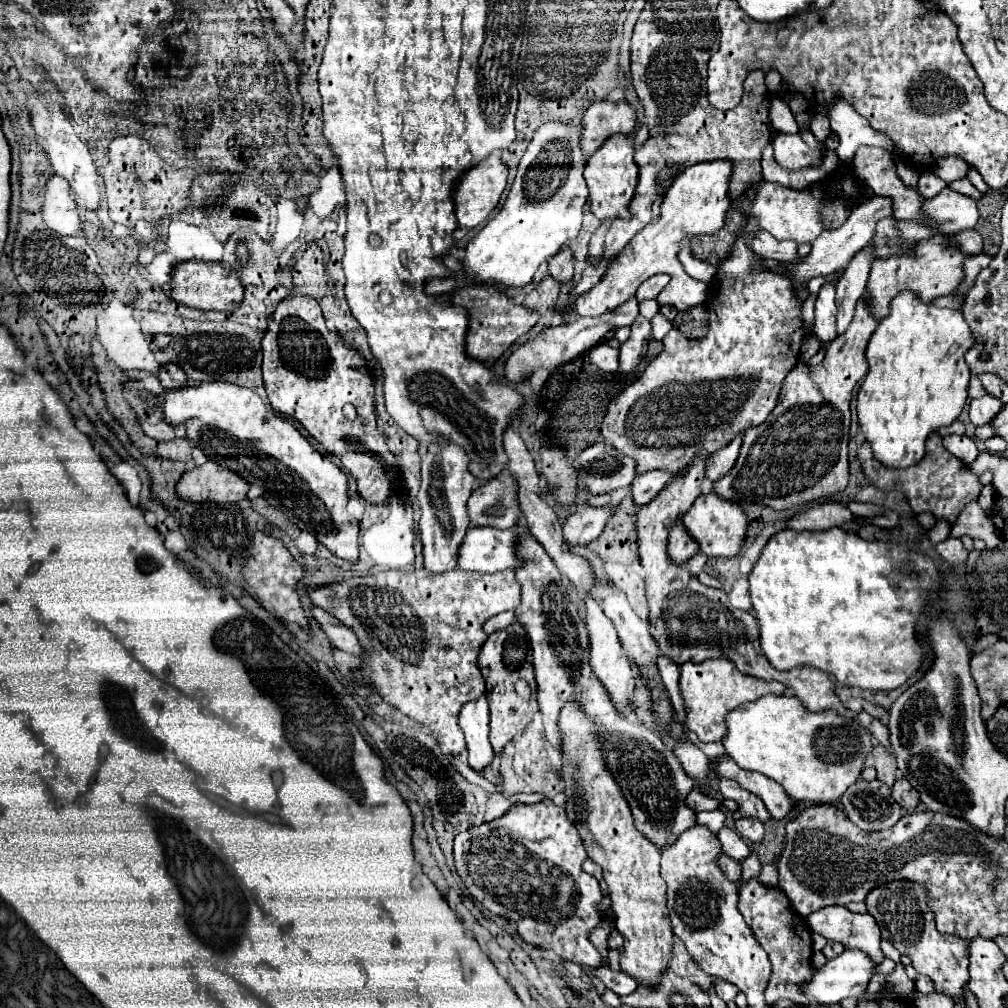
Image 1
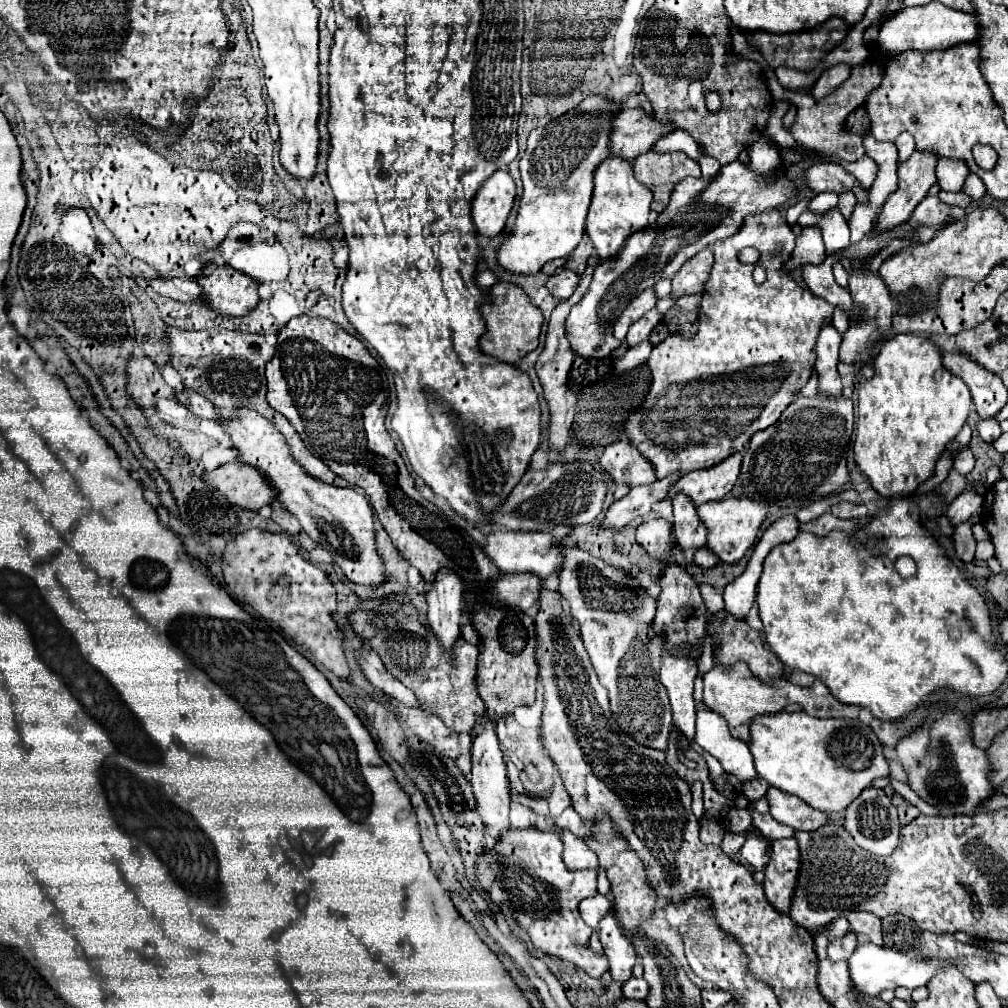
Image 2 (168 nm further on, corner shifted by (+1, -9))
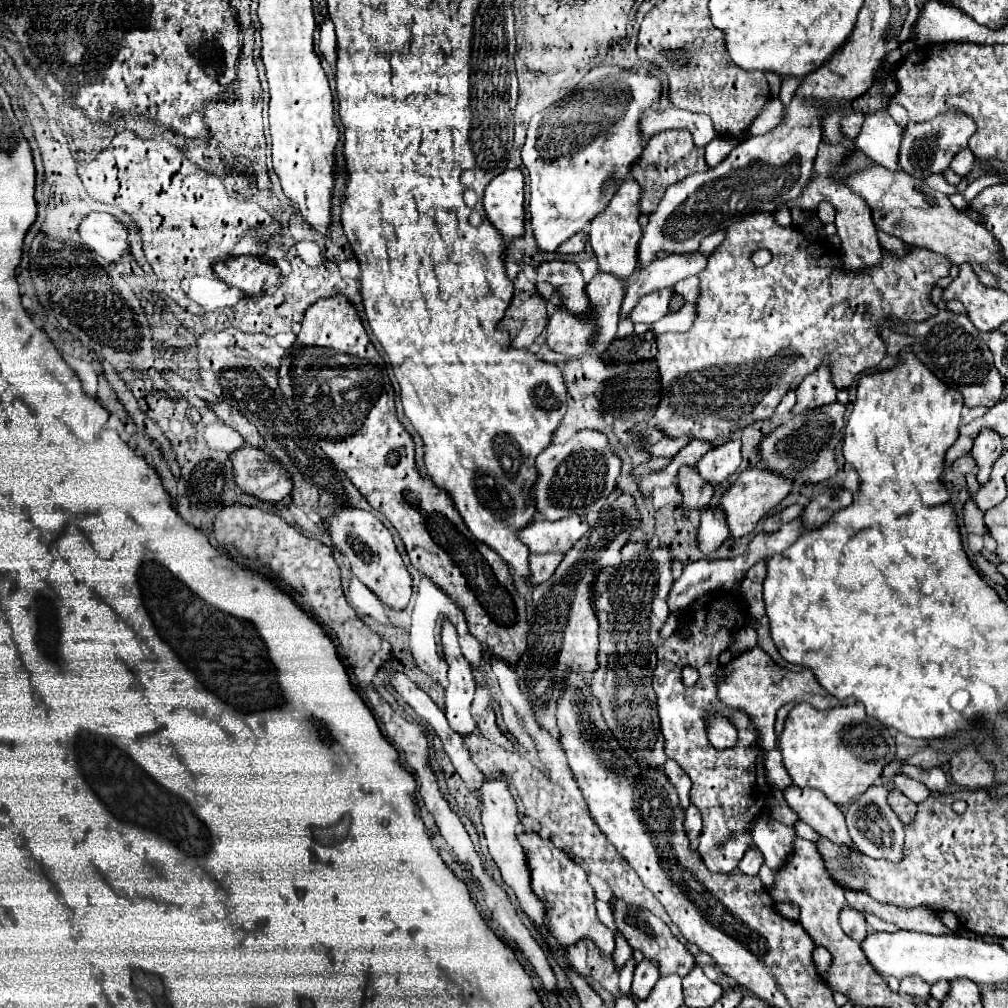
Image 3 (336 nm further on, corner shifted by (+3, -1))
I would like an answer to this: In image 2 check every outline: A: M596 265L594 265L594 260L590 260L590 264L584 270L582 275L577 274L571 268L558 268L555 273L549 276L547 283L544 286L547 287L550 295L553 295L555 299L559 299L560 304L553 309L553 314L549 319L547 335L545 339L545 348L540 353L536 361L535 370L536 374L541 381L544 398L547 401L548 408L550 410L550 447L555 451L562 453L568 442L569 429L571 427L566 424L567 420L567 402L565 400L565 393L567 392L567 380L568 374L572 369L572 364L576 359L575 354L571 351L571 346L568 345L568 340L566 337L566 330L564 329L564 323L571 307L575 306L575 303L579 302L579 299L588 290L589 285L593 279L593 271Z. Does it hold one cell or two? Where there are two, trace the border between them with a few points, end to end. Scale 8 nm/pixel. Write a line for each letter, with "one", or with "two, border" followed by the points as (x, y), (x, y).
A: two, border (581, 275), (572, 294), (560, 301)

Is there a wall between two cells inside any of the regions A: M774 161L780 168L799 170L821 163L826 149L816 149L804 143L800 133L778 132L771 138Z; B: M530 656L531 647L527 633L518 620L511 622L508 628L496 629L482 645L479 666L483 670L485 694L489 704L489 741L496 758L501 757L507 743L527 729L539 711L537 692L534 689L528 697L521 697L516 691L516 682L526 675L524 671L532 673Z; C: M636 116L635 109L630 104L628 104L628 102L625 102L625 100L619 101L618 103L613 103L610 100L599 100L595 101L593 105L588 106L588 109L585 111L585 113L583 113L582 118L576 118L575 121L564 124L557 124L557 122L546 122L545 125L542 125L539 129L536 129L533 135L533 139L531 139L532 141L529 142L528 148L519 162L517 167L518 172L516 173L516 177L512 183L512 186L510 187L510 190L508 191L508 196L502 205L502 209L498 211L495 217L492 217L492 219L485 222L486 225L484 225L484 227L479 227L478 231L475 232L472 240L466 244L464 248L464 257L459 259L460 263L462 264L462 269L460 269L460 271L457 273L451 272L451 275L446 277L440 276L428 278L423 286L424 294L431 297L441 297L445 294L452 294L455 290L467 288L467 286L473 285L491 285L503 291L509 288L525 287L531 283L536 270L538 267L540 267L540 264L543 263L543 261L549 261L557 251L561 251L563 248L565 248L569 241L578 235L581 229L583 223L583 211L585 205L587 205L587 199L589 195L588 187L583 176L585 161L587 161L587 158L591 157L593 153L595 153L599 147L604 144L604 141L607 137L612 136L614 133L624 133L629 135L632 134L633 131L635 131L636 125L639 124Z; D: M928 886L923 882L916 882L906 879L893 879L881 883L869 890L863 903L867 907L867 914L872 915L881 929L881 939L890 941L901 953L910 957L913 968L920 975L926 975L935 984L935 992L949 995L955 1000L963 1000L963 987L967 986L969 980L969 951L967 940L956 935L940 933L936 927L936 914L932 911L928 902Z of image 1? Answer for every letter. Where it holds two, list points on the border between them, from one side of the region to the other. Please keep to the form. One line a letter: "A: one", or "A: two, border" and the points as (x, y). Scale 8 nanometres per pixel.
A: one
B: one
C: two, border (581, 118), (578, 146), (580, 151), (587, 157)
D: one

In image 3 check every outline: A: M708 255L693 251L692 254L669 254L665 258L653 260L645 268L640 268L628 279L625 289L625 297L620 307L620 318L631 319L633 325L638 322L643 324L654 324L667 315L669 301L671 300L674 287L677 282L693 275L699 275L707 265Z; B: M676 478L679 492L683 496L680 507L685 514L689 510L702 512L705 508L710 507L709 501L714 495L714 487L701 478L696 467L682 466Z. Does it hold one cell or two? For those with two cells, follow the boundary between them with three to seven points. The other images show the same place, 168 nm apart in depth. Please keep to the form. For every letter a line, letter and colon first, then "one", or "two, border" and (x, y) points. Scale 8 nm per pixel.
A: two, border (673, 287), (663, 287), (647, 293), (630, 310), (629, 316)
B: one

